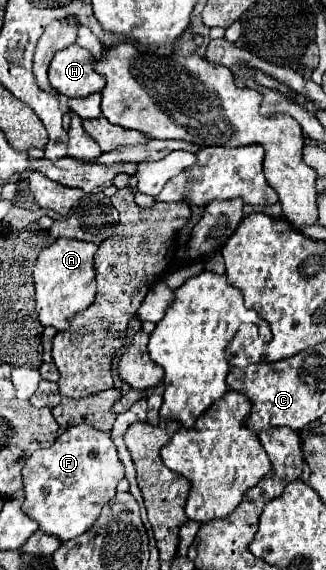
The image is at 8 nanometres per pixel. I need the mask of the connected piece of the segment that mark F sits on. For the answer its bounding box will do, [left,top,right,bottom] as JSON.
[23,424,125,540]

